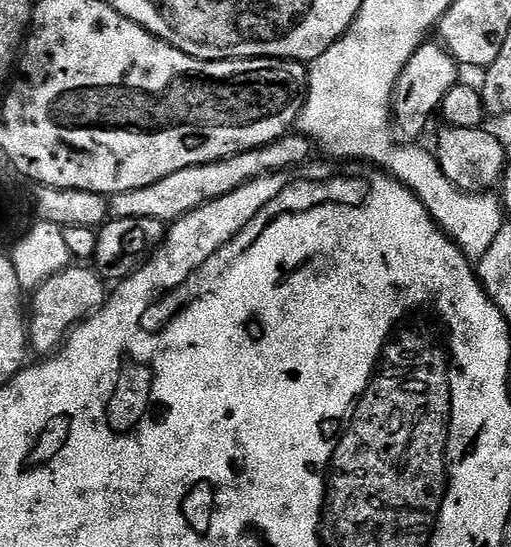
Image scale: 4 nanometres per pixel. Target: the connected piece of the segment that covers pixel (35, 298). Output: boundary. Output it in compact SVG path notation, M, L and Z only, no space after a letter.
M69 265L61 269L60 272L50 276L40 287L31 292L32 307L30 303L30 314L26 319L26 330L28 333L28 346L33 352L37 351L37 356L47 357L57 350L68 338L69 331L77 323L83 321L96 312L97 309L104 306L106 298L105 280L99 277L95 270L88 265Z

